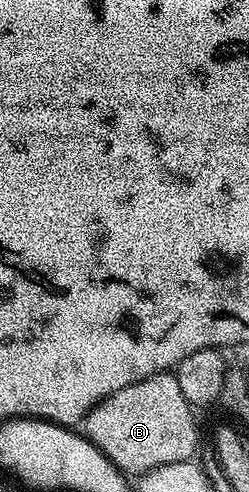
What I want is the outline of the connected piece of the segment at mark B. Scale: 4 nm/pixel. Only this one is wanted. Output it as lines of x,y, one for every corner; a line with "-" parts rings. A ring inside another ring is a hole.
172,372
156,373
141,381
131,383
131,387
123,387
123,391
115,391
107,399
100,401
86,415
83,422
83,433
98,451
125,475
150,473
155,467
163,467
167,463
179,463
190,460
197,449
197,425
193,422
194,406
179,391
179,383

